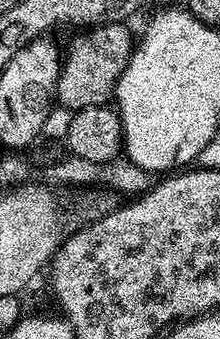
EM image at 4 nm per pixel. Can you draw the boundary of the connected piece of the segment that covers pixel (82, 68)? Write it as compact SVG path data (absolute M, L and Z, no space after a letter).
M125 23L95 25L86 28L63 53L61 74L57 80L55 101L72 111L85 106L108 106L117 88L117 78L124 71L135 48L135 33Z

